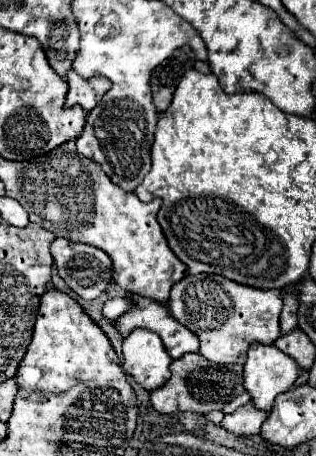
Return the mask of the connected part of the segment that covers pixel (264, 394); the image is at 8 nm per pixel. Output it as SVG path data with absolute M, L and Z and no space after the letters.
M255 342L249 346L243 386L255 408L269 412L275 396L287 392L297 380L299 372L299 366L295 366L295 362L291 362L291 358L287 358L287 354L283 354L277 346Z

